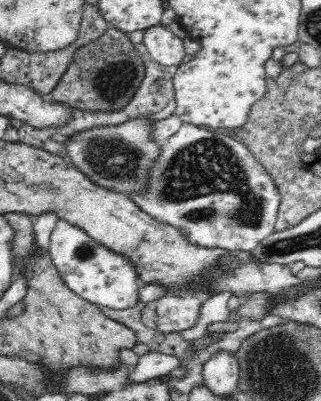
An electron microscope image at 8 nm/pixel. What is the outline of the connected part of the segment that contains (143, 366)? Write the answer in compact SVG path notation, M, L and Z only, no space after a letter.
M149 348L144 354L139 355L132 379L146 381L151 380L151 378L164 378L164 376L172 374L172 370L177 370L177 368L178 360L175 356Z

